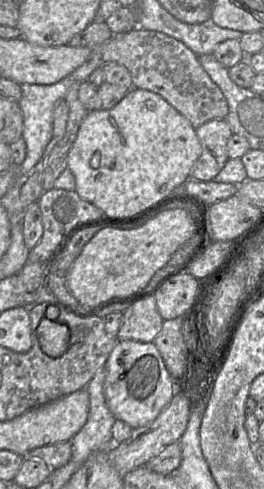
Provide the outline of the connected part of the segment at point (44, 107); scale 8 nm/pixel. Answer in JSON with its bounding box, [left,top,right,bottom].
[19,48,104,176]

